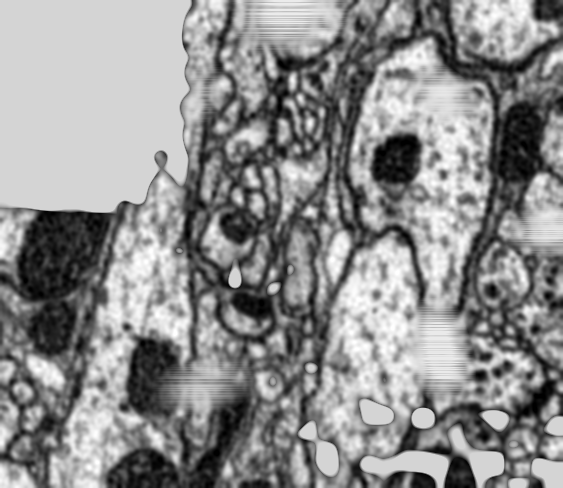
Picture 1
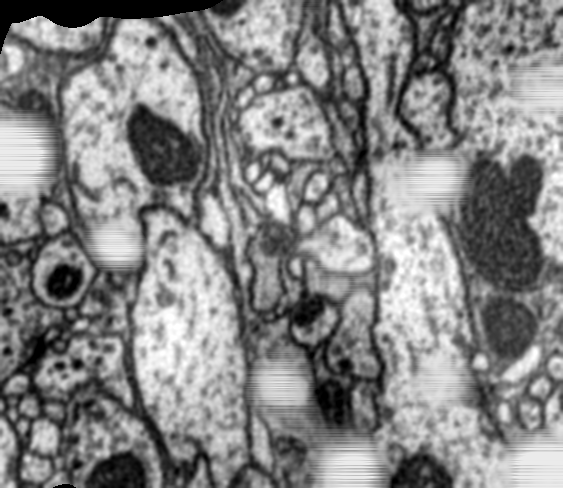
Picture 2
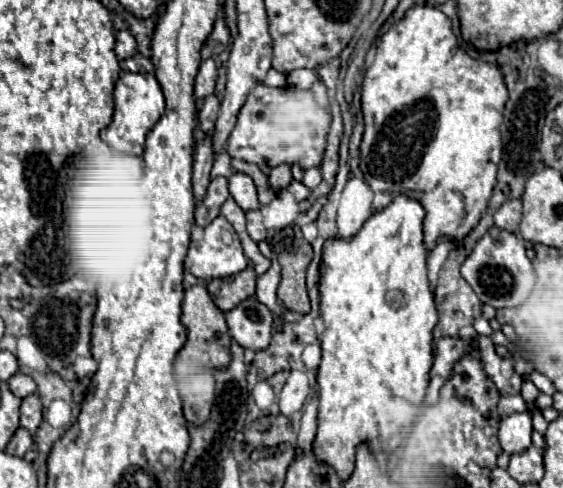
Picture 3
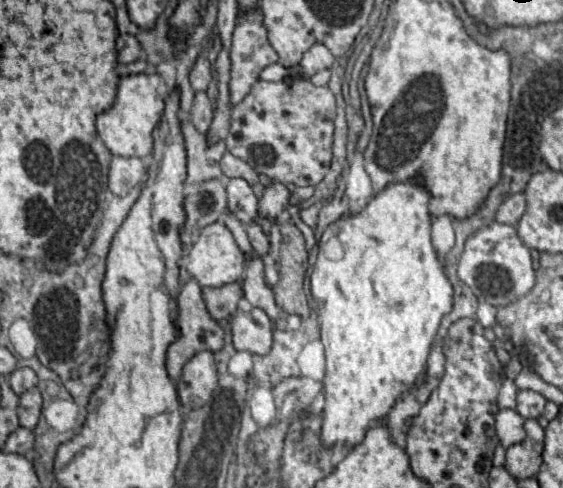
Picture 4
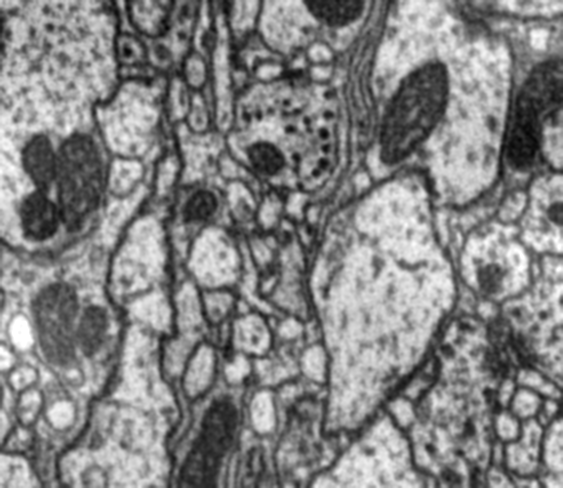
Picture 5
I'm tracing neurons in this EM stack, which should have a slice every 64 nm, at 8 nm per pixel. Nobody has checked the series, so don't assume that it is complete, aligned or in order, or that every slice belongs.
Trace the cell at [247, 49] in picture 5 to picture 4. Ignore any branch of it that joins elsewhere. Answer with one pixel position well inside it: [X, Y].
[251, 53]

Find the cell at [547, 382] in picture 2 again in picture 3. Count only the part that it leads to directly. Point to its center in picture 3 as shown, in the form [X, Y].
[22, 386]

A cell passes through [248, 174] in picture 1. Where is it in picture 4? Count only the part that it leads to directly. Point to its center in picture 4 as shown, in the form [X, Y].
[242, 203]

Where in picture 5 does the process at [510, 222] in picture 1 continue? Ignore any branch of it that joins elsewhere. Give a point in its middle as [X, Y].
[514, 205]

